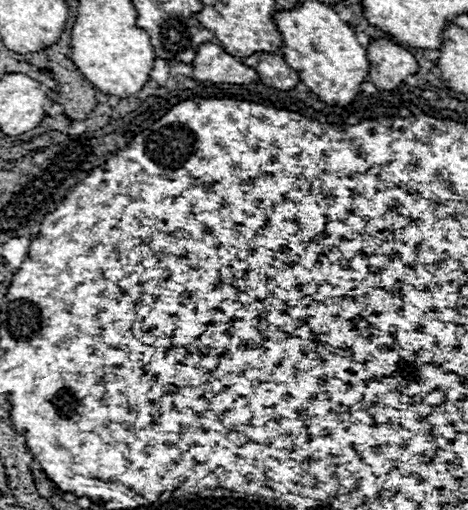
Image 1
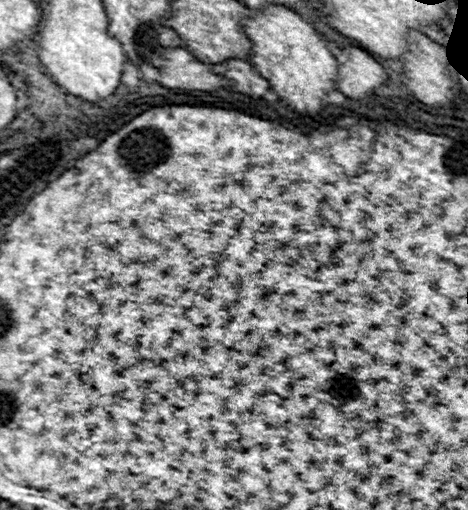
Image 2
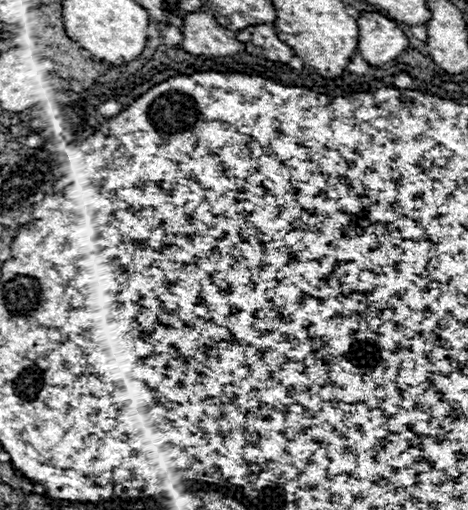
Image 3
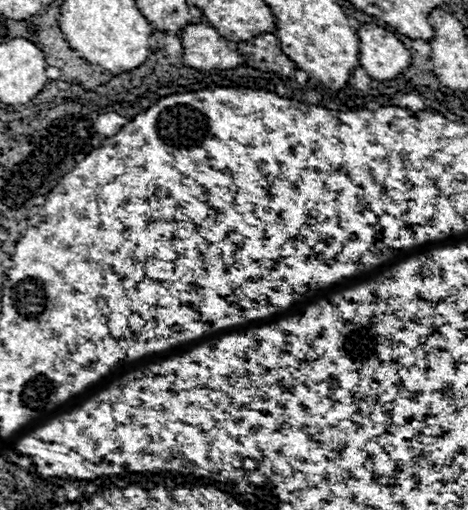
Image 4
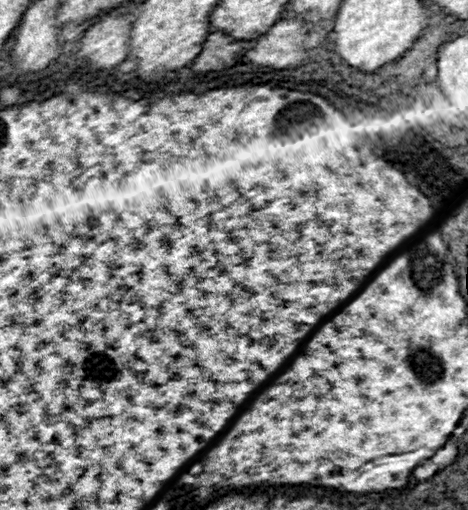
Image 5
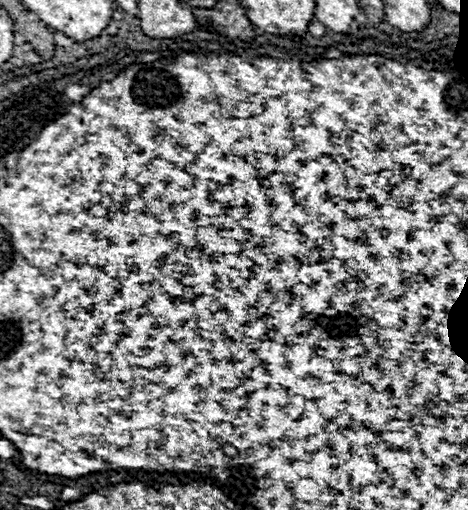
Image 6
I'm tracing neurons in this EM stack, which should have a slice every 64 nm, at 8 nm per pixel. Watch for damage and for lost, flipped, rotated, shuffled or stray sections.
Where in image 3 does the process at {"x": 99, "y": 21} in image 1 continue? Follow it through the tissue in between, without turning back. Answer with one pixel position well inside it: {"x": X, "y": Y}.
{"x": 99, "y": 13}

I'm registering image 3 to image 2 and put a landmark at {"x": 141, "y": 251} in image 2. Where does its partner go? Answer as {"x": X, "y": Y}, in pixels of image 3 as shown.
{"x": 165, "y": 216}

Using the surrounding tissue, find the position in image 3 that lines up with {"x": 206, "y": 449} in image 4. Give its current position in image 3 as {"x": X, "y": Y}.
{"x": 212, "y": 458}

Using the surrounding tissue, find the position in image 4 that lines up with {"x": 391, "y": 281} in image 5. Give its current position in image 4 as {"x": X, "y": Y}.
{"x": 66, "y": 306}

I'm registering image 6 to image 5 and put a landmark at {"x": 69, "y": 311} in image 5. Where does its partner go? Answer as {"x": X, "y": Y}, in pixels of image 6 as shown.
{"x": 370, "y": 272}

